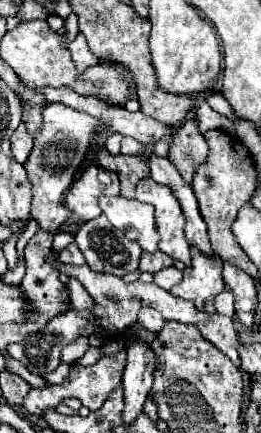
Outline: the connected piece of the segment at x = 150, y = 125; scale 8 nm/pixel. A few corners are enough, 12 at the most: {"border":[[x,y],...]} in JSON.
{"border":[[34,88],[54,102],[86,112],[108,130],[156,144],[172,134],[140,111],[114,108],[70,88]]}

